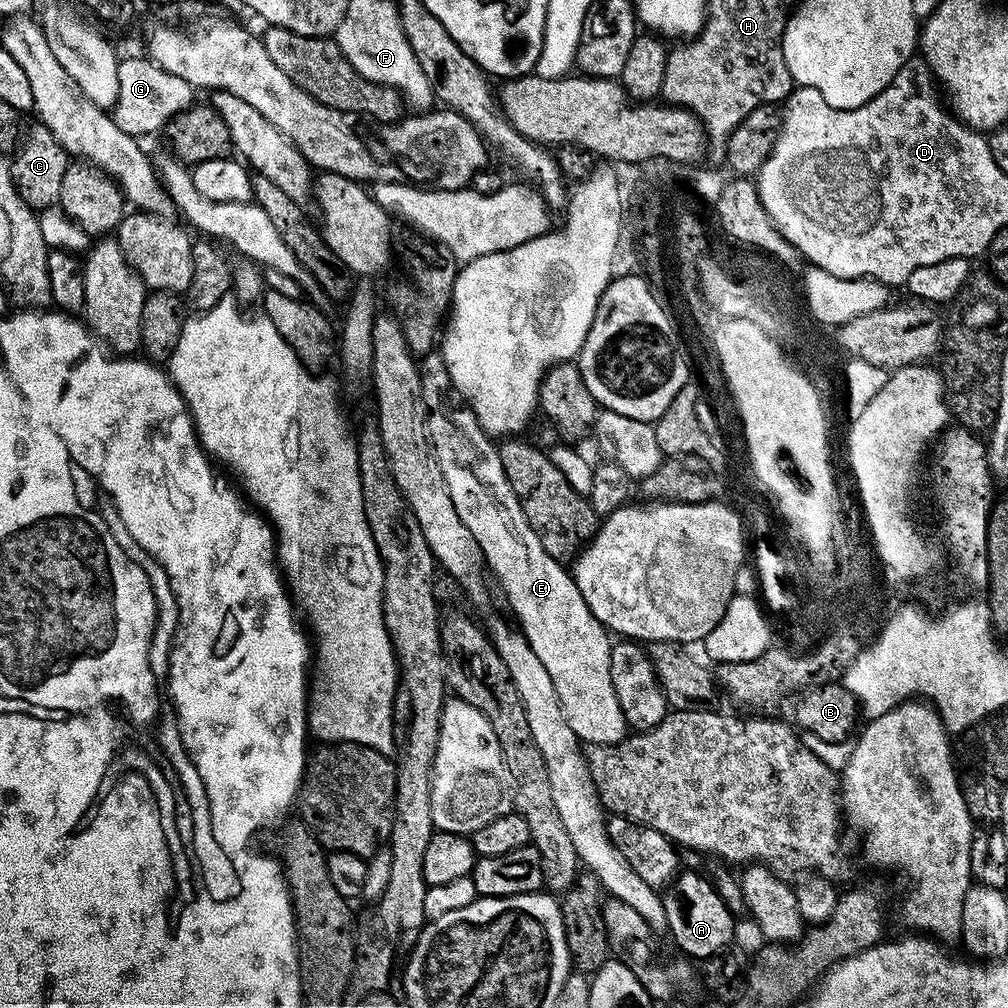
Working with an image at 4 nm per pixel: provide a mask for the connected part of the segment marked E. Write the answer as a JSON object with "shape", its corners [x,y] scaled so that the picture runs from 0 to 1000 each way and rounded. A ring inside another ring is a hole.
{"shape":[[[436,348],[426,349],[416,358],[415,364],[425,418],[425,435],[429,438],[429,447],[435,454],[435,462],[438,462],[438,474],[442,474],[442,486],[446,486],[446,498],[450,498],[450,506],[454,506],[458,522],[462,522],[462,526],[470,530],[470,538],[474,538],[478,546],[483,566],[492,570],[493,577],[504,590],[504,599],[512,609],[511,618],[515,626],[520,628],[530,649],[534,649],[534,657],[542,661],[542,669],[546,669],[550,685],[554,685],[554,696],[558,696],[562,716],[565,716],[565,724],[569,724],[571,733],[580,739],[611,738],[619,733],[621,719],[605,673],[605,645],[608,636],[603,624],[595,620],[585,601],[581,601],[566,566],[544,549],[542,542],[538,542],[534,530],[526,522],[502,474],[502,466],[498,466],[496,446],[489,434],[480,428],[467,405],[447,405],[440,398],[444,389],[449,388],[449,384],[448,376],[442,367],[442,359],[438,355]]]}

